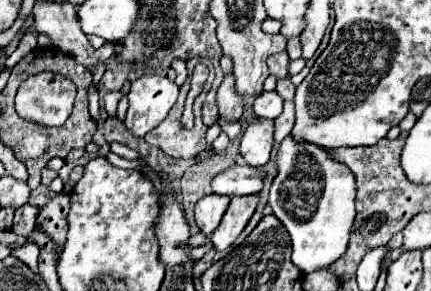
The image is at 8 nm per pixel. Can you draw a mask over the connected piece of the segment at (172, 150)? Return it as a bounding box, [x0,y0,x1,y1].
[144,66,215,160]

